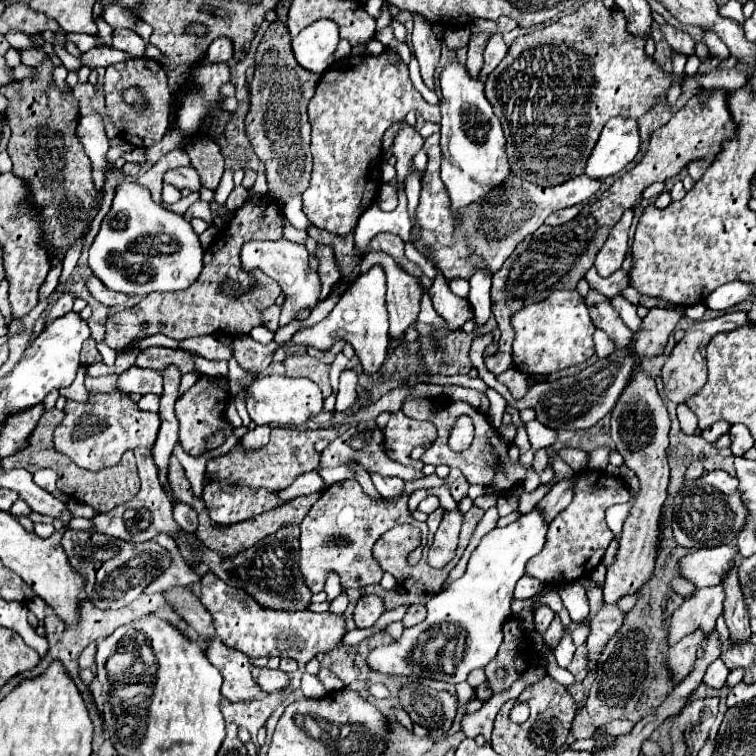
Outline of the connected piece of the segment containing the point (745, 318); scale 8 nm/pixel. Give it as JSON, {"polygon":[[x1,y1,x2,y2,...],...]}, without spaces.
{"polygon":[[731,311,731,313,725,313,717,319,711,319,711,321,697,321,693,323,683,339,675,345,671,357,667,359,667,363,663,365,663,383,665,383,665,395,669,397,669,401,673,403,685,403,687,399,695,397,703,385,707,382,708,371,705,360,705,347,707,343,711,341,711,337,715,337,717,333,729,333,731,329,739,329,743,325,755,325,749,317,747,311]]}

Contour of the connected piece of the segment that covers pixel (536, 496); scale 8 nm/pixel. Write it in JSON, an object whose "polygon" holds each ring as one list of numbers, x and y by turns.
{"polygon":[[554,477,550,484,543,486,542,484,533,492,525,492,523,486,519,486,514,490,514,494,518,498,518,510,520,514,525,514,531,511,536,503,538,503,544,495,546,495,551,487,557,483,557,478]]}

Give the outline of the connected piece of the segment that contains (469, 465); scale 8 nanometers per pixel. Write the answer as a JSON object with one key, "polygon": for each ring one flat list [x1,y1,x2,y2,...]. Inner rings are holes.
{"polygon":[[409,397,405,404,403,405,402,411,410,418,417,420,429,420,435,427,437,427,437,439,435,443,423,453,421,461,423,463,431,463,431,465,449,465,449,467,457,467,463,471,463,475,467,477,469,483,473,485,497,485,501,491,507,491,511,489,513,485,517,483,523,483,525,479,525,467,521,463,513,463,507,455,507,447,505,443,499,439,499,433,489,425,485,413,473,409,469,403,463,403,463,401,453,401,453,403,447,403,443,405,441,409,433,410,432,409,433,398,415,398],[467,413,473,423,475,423,475,439,471,443,471,447,467,451,461,451,461,453,455,453,447,447,447,435,449,435,449,429,451,425,455,423,455,417]]}

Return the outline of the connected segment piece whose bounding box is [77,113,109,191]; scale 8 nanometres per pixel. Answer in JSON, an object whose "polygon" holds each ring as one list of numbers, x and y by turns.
{"polygon":[[91,113,87,117,81,117,81,121,77,125,77,137,81,139,89,159,93,163,93,182,97,191,99,191,104,185,104,170,107,167,105,153,109,149,101,115]]}

